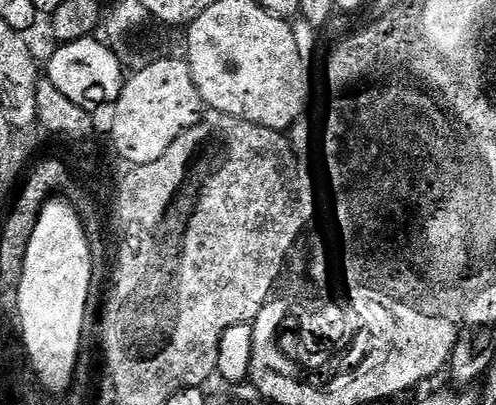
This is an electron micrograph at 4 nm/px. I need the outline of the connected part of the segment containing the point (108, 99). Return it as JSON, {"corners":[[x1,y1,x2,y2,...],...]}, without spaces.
{"corners":[[88,38,72,44,59,44,56,49,47,68,45,64,45,76,57,86,57,90,61,90,61,94,65,94,65,98,69,98,69,102,88,110,96,110,102,104,114,105,123,89,125,71,115,57,118,55,102,39]]}

